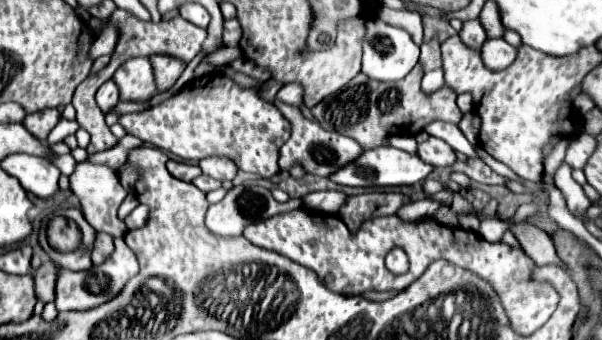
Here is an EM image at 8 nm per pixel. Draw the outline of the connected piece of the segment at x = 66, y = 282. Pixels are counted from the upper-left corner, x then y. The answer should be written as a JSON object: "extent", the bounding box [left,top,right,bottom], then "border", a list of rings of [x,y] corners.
{"extent":[56,238,138,310],"border":[[[114,238],[116,242],[116,250],[112,254],[112,258],[108,258],[108,262],[100,264],[100,266],[92,266],[90,270],[84,272],[74,272],[74,270],[66,270],[60,268],[58,276],[56,276],[56,308],[62,310],[90,310],[92,306],[100,306],[104,304],[108,298],[114,298],[124,282],[128,282],[128,278],[138,274],[138,262],[136,256],[132,254],[132,250],[126,246],[126,242],[122,238]]]}

